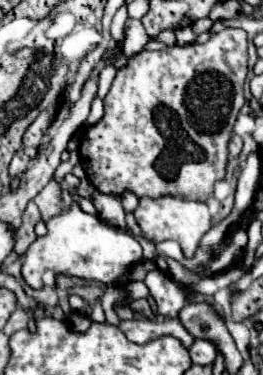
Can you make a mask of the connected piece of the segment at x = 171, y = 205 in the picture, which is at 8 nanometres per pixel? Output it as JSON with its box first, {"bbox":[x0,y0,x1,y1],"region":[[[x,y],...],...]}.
{"bbox":[134,197,212,257],"region":[[[144,197],[144,199],[140,199],[140,205],[134,211],[134,217],[136,217],[138,225],[142,227],[142,233],[146,239],[150,239],[152,243],[160,243],[164,239],[178,241],[184,251],[184,257],[194,255],[200,239],[212,227],[210,211],[208,211],[206,203],[184,201],[184,199],[176,199],[176,197],[160,197],[160,199],[146,199]]]}

